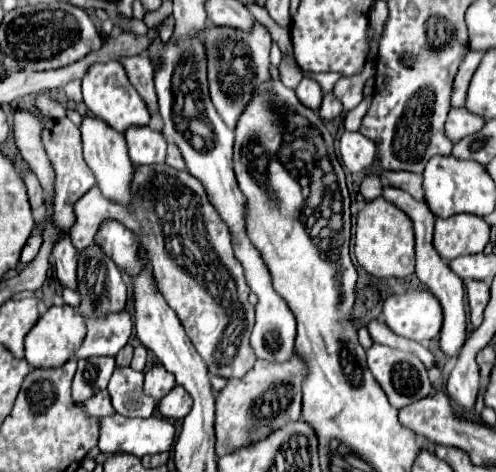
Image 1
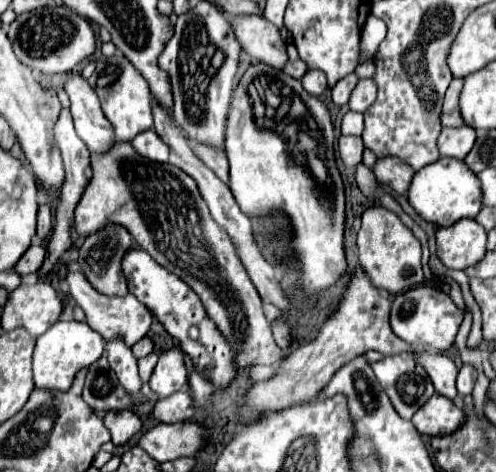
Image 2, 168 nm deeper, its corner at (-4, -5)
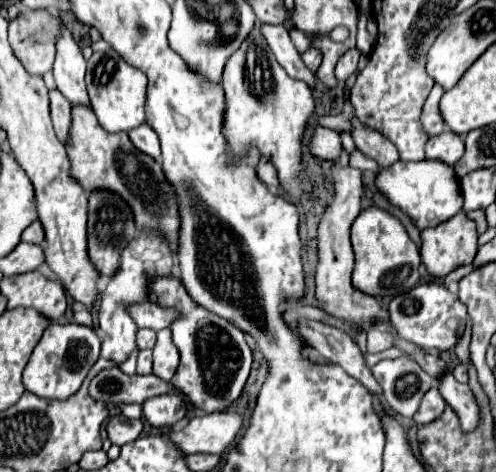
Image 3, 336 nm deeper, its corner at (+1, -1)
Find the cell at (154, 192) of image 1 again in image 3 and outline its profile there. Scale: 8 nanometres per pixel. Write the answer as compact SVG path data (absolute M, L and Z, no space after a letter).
M74 105L72 125L66 139L66 153L72 163L72 175L80 179L84 189L118 191L118 195L124 197L128 205L132 205L138 229L142 227L160 229L160 233L168 237L172 247L176 247L180 219L172 187L168 185L168 181L164 181L160 163L144 153L138 153L138 149L128 141L126 133L108 133L98 123L98 117L92 111L92 107L88 109L86 105Z

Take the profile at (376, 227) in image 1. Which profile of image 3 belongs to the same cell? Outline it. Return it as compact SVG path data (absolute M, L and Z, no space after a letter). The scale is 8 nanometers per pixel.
M380 207L364 209L352 223L350 239L356 257L352 285L362 293L368 293L372 297L396 297L418 283L418 269L422 263L418 245L408 237L406 227L388 211Z

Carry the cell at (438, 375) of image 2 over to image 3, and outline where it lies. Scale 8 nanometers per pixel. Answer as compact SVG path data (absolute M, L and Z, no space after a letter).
M450 371L442 377L438 389L446 403L456 411L462 431L472 433L480 425L480 407L472 389L468 385L460 385Z

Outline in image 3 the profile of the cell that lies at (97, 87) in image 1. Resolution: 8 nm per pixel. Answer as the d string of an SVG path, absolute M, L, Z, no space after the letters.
M116 51L106 53L94 53L88 59L86 69L86 89L92 103L94 113L98 115L98 121L104 129L110 129L110 133L118 131L130 131L144 121L144 101L146 101L146 75L128 65Z

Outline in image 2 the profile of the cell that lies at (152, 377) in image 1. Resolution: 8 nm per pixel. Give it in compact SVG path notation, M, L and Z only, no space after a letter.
M173 347L159 357L159 363L149 379L149 387L159 399L163 399L181 391L185 377L185 357L181 357L181 351Z

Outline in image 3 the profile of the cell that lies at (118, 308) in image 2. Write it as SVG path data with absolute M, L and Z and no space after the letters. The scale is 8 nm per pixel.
M148 301L144 305L136 305L130 309L130 313L132 313L132 319L136 321L138 327L148 327L154 331L166 329L168 325L172 325L172 321L176 321L176 317L180 317L180 313L176 309L156 305L154 301Z

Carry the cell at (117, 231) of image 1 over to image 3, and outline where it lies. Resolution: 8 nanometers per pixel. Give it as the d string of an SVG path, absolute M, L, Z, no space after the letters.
M154 279L150 283L152 301L180 309L180 317L170 325L174 343L180 349L180 365L172 377L172 385L182 391L196 409L204 413L228 409L240 395L250 375L252 349L248 347L244 333L222 317L208 313L194 301L190 301L180 279Z

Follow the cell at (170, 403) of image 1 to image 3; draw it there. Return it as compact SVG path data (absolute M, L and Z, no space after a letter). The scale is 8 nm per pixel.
M176 393L152 397L142 403L142 415L152 427L172 427L186 415L186 403Z

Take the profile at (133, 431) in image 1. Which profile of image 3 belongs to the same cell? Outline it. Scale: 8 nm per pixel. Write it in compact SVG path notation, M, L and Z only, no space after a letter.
M236 411L210 413L192 417L186 427L174 429L170 435L184 453L216 453L222 455L242 429L242 415Z

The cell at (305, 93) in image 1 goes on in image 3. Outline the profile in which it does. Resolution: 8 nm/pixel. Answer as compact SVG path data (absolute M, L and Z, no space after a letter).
M310 47L308 51L302 53L302 61L308 65L308 69L318 69L320 61L322 61L322 53L316 47Z

